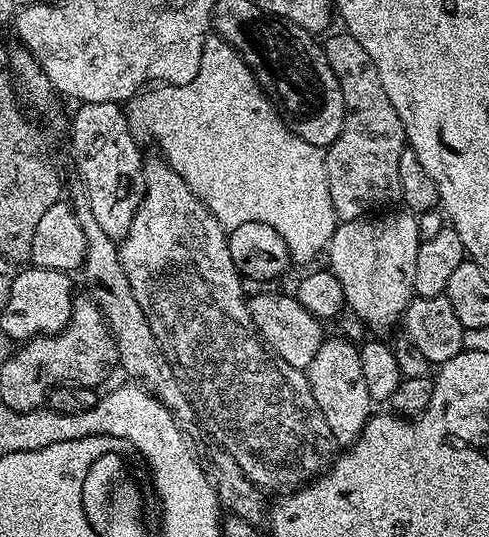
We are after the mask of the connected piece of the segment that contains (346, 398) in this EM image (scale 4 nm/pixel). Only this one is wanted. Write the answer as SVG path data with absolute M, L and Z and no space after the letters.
M345 335L327 336L320 343L320 349L313 356L309 366L304 370L316 407L324 414L328 431L332 431L339 446L349 447L362 433L367 419L372 416L372 402L368 383L364 383L364 367L360 367L360 349L357 344Z

